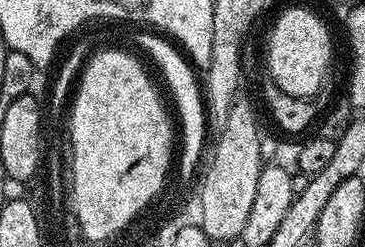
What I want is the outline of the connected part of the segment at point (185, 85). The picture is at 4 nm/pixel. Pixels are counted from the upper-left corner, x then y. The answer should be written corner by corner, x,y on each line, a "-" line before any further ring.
143,31
135,34
134,43
137,50
145,55
156,65
162,73
169,89
170,97
174,103
174,113
178,122
178,131
181,135
178,156
176,159
176,175
182,181
190,180
194,175
194,169
200,159
204,147
204,139
207,140
206,117
204,113
204,102
202,101
201,84
198,77
196,81
195,68
186,59
185,54
165,36
152,31

